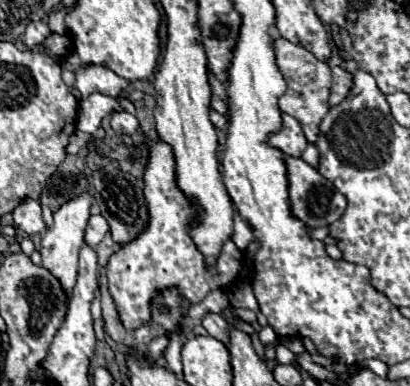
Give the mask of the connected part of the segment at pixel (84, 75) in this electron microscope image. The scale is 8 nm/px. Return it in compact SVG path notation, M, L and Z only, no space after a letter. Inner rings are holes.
M83 65L77 71L77 81L75 87L81 91L83 97L89 97L91 93L105 93L105 95L119 95L127 91L131 85L129 79L115 75L111 69L101 67L101 65Z

